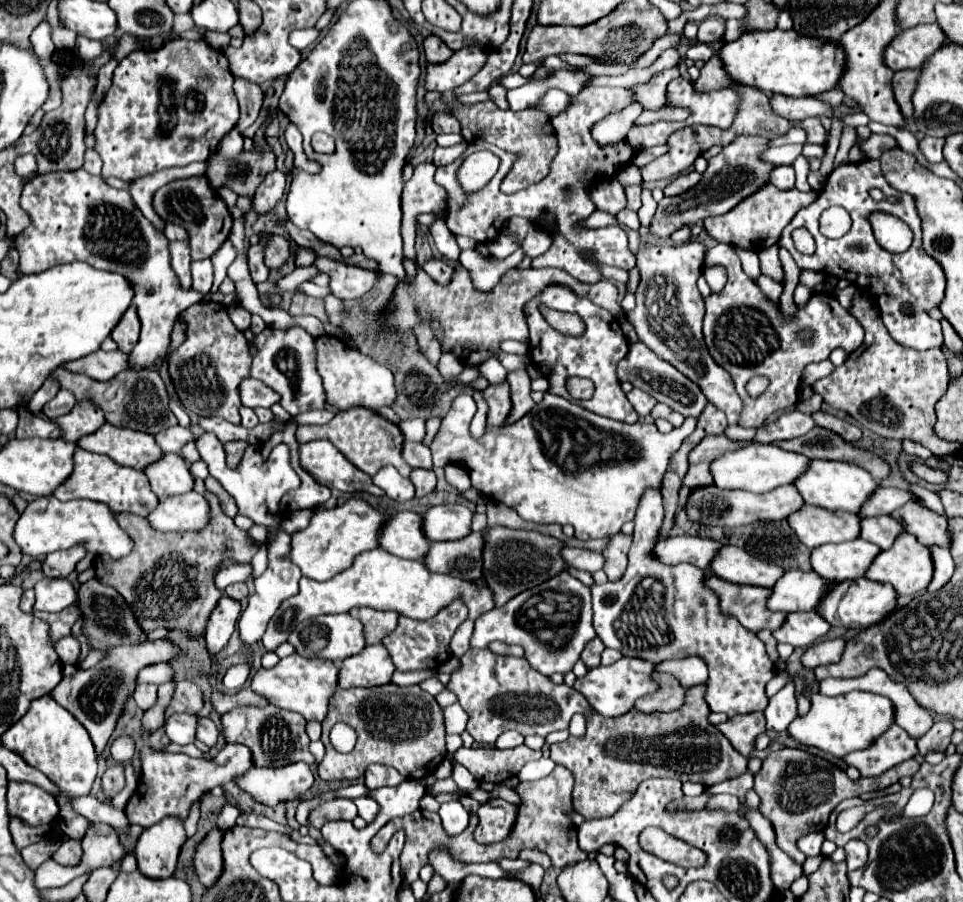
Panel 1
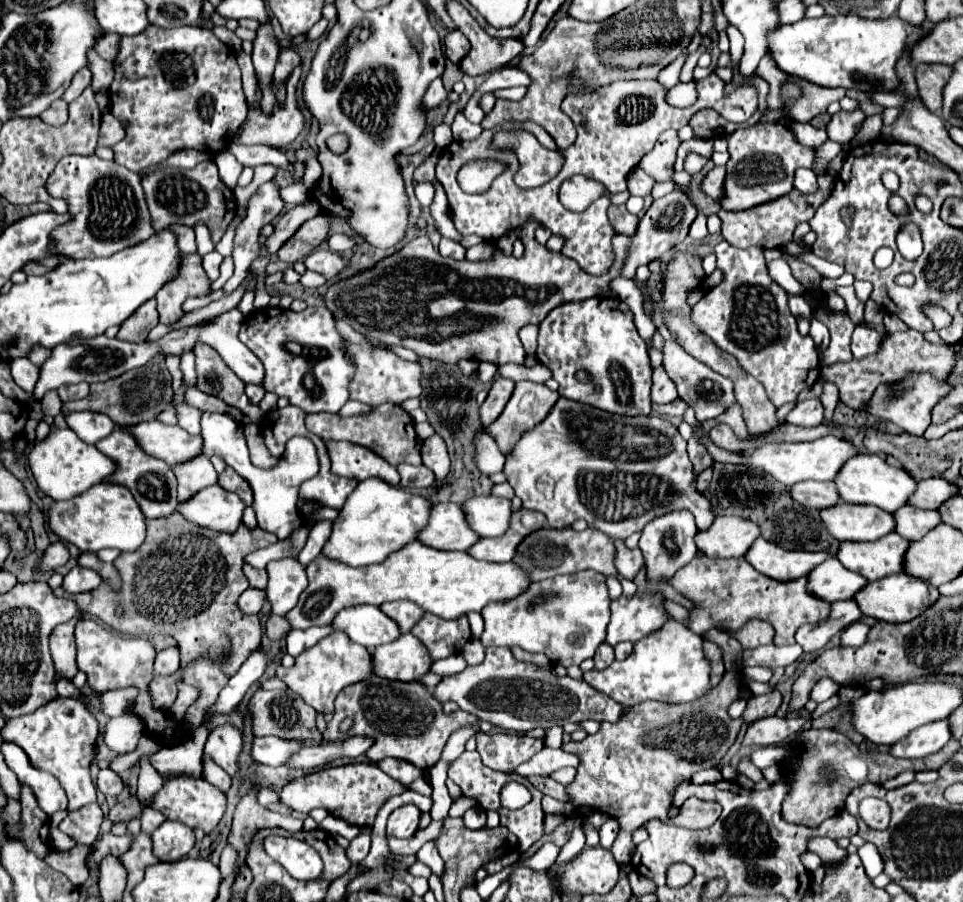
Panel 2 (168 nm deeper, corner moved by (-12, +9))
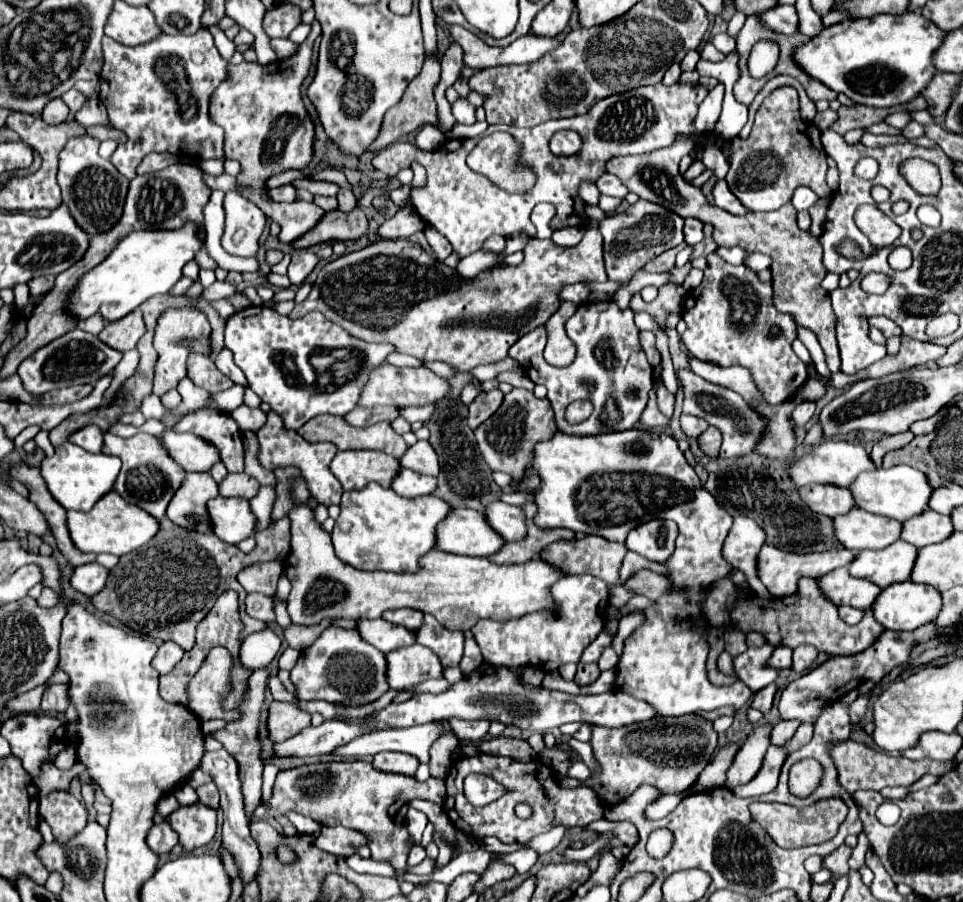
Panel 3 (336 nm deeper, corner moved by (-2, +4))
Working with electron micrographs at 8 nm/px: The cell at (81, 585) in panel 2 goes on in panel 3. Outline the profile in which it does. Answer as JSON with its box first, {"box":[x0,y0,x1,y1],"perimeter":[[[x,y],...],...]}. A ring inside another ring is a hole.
{"box":[70,563,108,597],"perimeter":[[[98,563],[80,565],[80,567],[74,569],[74,573],[70,577],[70,585],[72,585],[72,589],[92,597],[104,587],[106,577],[108,577],[108,569],[98,565]]]}

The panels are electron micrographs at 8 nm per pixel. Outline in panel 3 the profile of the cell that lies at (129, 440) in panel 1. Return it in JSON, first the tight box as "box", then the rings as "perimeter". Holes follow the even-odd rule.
{"box":[160,431,218,471],"perimeter":[[[164,431],[160,441],[168,455],[184,469],[184,471],[208,471],[212,463],[218,461],[216,447],[208,445],[208,441],[198,439],[192,433],[176,433]]]}

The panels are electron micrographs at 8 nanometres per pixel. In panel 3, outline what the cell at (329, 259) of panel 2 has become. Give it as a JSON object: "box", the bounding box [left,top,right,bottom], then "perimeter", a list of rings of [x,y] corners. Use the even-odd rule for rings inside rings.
{"box":[288,251,320,285],"perimeter":[[[296,251],[292,255],[290,267],[288,267],[288,279],[294,285],[302,285],[304,279],[314,271],[314,267],[320,263],[318,255],[312,251]]]}

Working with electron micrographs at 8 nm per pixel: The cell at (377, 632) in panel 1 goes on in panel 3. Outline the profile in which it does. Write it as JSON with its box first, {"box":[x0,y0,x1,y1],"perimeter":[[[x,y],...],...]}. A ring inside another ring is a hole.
{"box":[382,609,424,629],"perimeter":[[[394,609],[394,611],[384,611],[382,617],[394,625],[402,625],[406,629],[418,629],[424,615],[414,609]]]}

